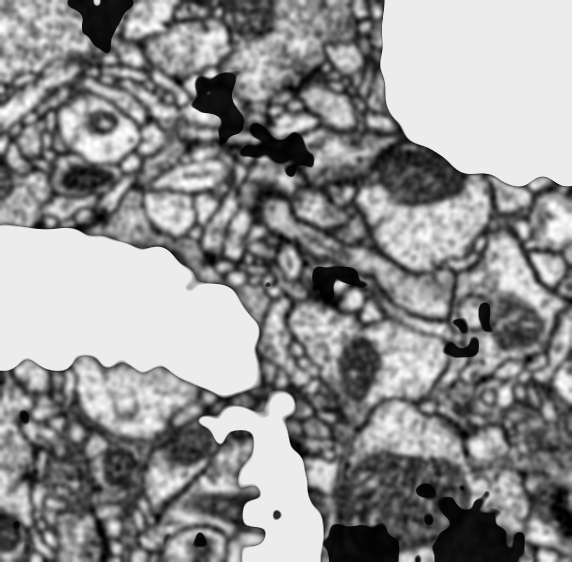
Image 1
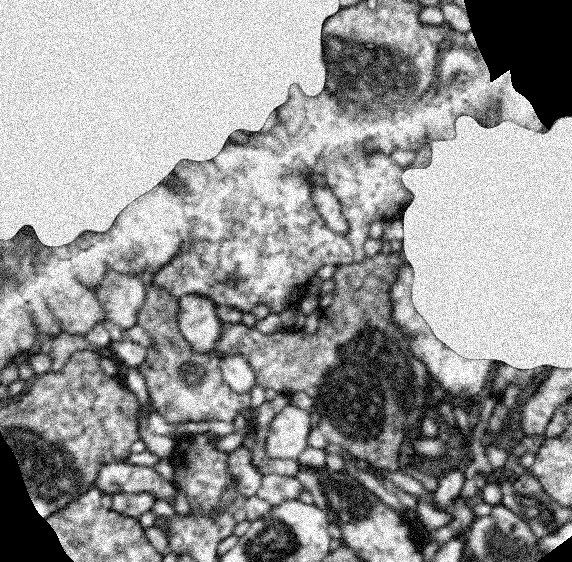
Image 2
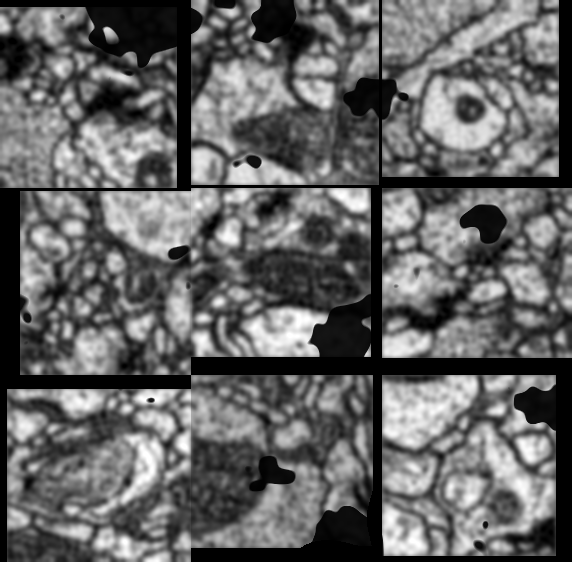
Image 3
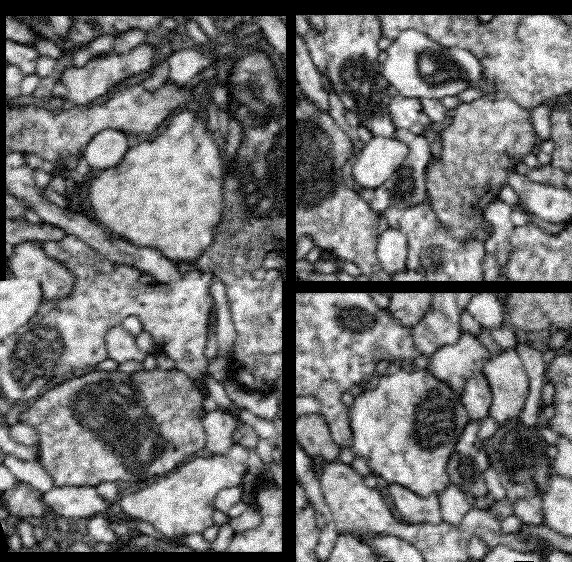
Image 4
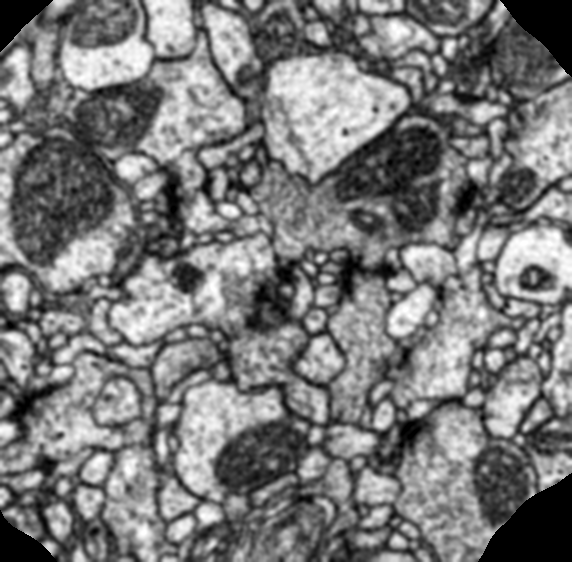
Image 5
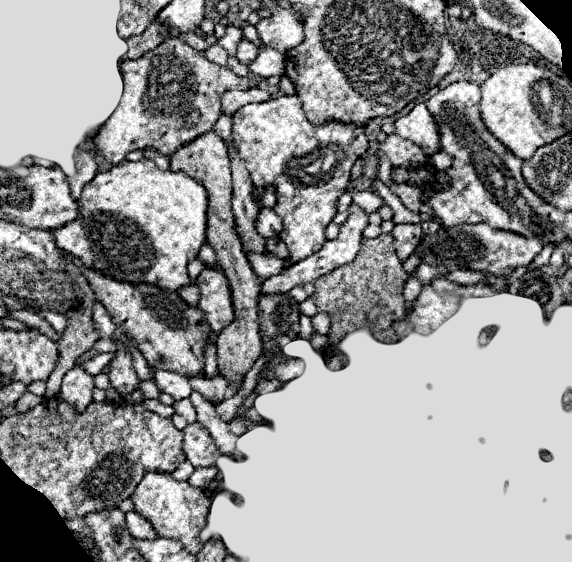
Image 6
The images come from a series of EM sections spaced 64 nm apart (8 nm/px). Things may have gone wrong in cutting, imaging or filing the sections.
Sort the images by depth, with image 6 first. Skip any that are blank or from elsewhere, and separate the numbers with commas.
6, 1, 3, 5, 2, 4

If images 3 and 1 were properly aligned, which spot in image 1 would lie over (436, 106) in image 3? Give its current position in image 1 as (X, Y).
(68, 117)

